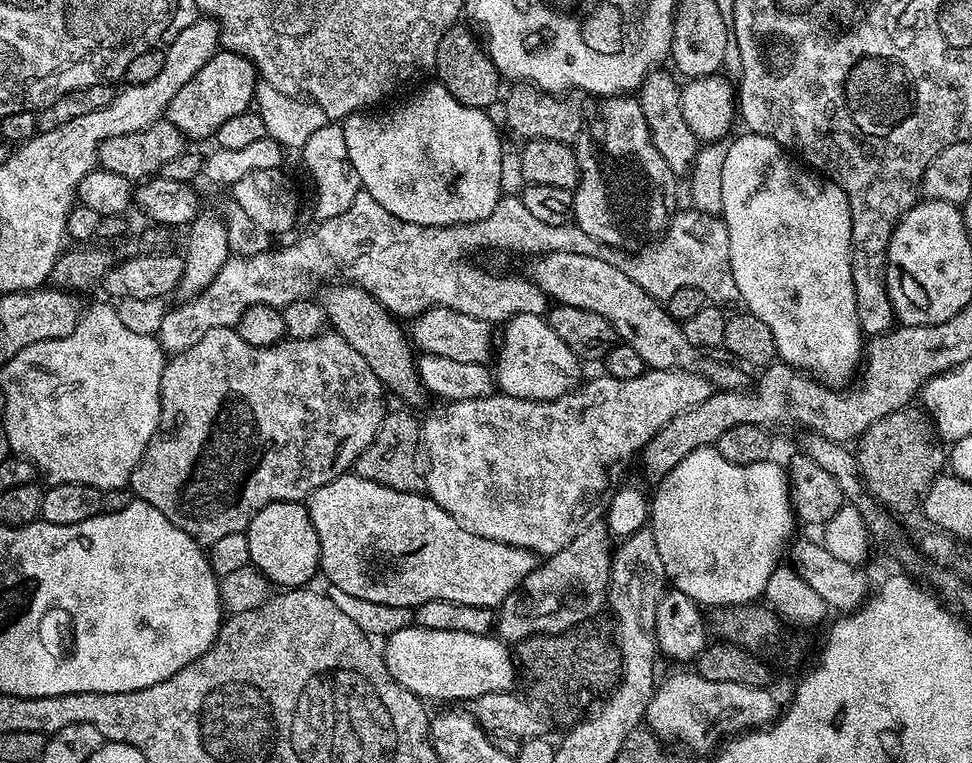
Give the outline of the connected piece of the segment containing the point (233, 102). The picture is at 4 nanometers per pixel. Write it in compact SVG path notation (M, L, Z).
M221 50L217 52L174 98L170 98L166 118L189 141L204 140L215 137L216 131L224 122L235 115L249 111L256 99L258 73L252 61L240 56L237 52Z

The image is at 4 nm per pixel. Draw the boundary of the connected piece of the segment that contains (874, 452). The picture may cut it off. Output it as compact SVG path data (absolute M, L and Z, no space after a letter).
M915 407L901 408L899 412L891 412L878 422L874 422L858 438L854 451L860 467L860 476L869 492L876 498L876 503L889 509L904 508L907 504L923 501L928 488L936 481L946 468L946 448L938 439L934 425L927 415L916 416Z

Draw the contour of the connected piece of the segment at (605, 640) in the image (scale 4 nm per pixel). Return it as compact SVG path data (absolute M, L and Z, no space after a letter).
M593 618L562 634L531 636L518 645L519 663L522 668L524 663L525 670L533 676L531 695L540 696L541 705L549 704L557 722L563 726L583 720L589 709L616 687L622 675L620 648L616 645L614 628L605 620Z

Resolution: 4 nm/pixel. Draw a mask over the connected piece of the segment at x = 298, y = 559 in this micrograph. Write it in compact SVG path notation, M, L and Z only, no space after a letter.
M295 500L274 502L258 510L248 523L246 535L250 542L250 563L267 578L269 585L284 590L302 588L311 585L321 571L318 534L303 503Z

